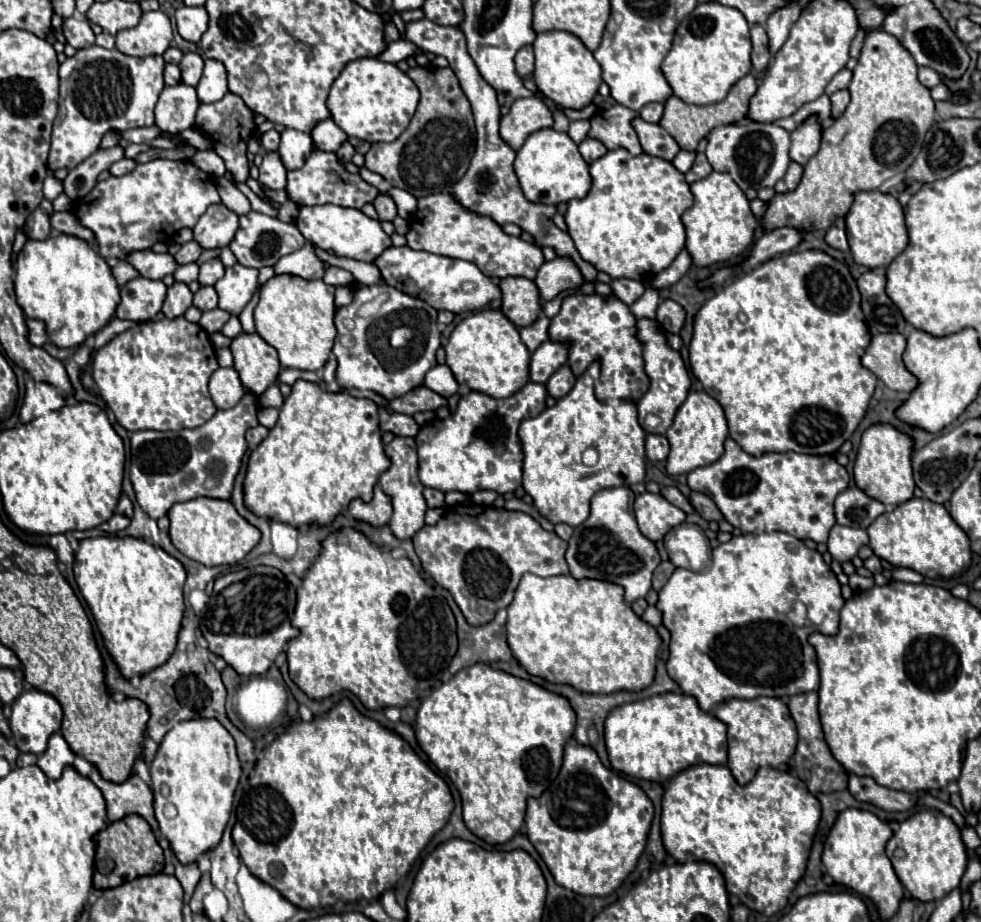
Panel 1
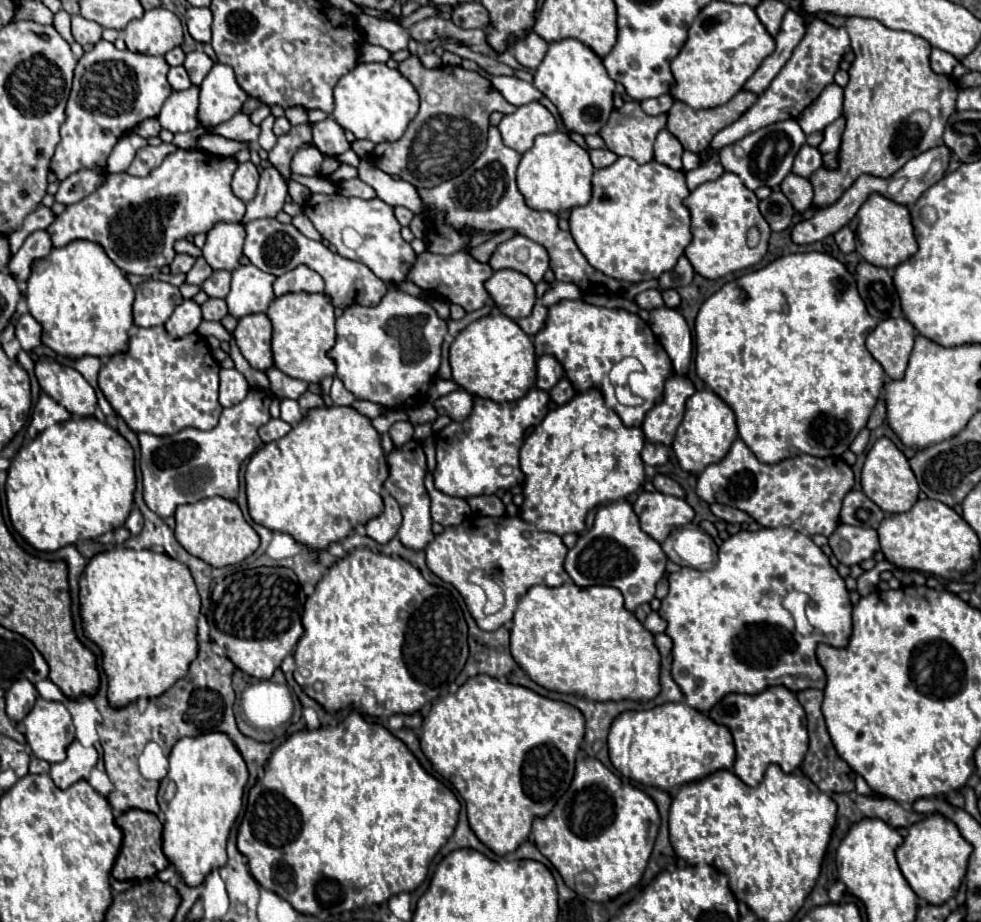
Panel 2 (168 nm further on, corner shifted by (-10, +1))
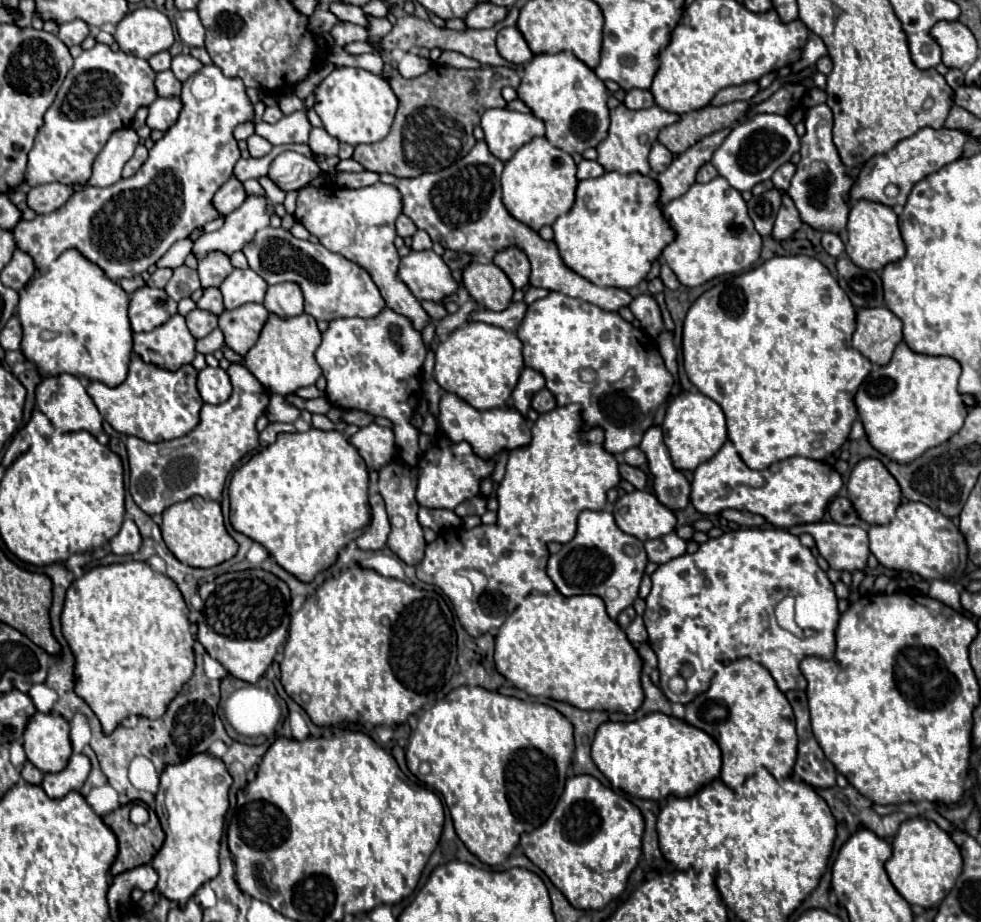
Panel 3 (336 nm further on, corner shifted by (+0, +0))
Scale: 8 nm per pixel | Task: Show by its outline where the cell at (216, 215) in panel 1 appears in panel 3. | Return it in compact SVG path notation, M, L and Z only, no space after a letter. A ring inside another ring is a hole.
M209 252L209 256L203 256L197 266L203 288L219 286L229 276L231 270L233 266L229 262L229 256L225 256L223 252Z

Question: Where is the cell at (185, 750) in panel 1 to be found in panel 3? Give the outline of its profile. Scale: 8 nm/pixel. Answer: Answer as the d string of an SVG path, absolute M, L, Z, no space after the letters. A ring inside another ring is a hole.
M207 752L191 756L189 760L183 760L181 764L167 764L165 770L161 772L161 784L155 795L155 812L165 830L165 842L163 842L161 850L157 852L157 856L151 860L151 866L159 874L157 890L181 906L195 894L195 890L201 884L209 882L211 878L215 878L219 874L217 856L219 856L219 842L223 836L223 822L225 822L223 818L229 808L227 794L229 794L231 784L233 784L233 778L229 776L223 760L215 758Z

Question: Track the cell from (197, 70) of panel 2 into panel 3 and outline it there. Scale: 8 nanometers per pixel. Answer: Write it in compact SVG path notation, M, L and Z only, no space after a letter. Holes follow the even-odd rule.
M179 54L171 62L171 70L177 76L177 80L181 80L181 82L185 82L193 74L197 74L201 68L203 68L203 64L197 58L193 58L191 54Z

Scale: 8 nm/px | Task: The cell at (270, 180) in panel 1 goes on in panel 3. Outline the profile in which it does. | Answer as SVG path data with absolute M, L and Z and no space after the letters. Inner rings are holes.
M247 196L243 206L225 216L225 224L217 232L203 234L193 244L193 252L197 254L197 258L211 250L221 250L229 256L241 250L249 240L253 240L257 230L269 226L267 204L267 196Z

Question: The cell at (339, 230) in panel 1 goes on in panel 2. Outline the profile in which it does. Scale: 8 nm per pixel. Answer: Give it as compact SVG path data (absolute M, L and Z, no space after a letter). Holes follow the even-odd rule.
M339 193L311 195L303 205L303 213L311 219L315 229L335 245L339 255L367 265L387 287L397 287L407 281L417 255L401 237L401 225L393 213L393 207L379 197L365 201L359 197L343 197Z

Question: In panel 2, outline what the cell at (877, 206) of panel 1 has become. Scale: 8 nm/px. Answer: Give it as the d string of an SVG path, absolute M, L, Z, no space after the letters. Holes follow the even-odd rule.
M873 193L859 209L857 213L859 225L857 225L857 253L871 265L893 269L899 263L907 261L917 251L917 241L909 217L909 209L905 205L899 205L879 193Z

